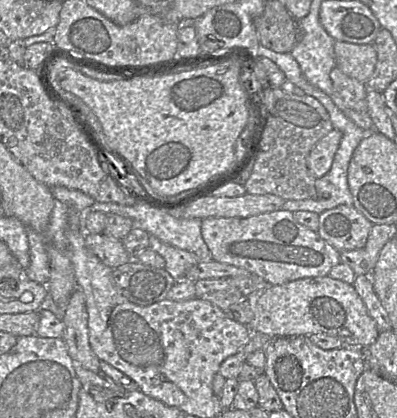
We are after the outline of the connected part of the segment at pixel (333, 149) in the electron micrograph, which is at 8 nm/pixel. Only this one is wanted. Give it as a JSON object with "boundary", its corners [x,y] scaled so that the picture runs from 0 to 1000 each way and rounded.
{"boundary":[[[836,309],[786,354],[773,376],[776,409],[786,423],[804,428],[831,407],[859,333],[861,318]]]}

